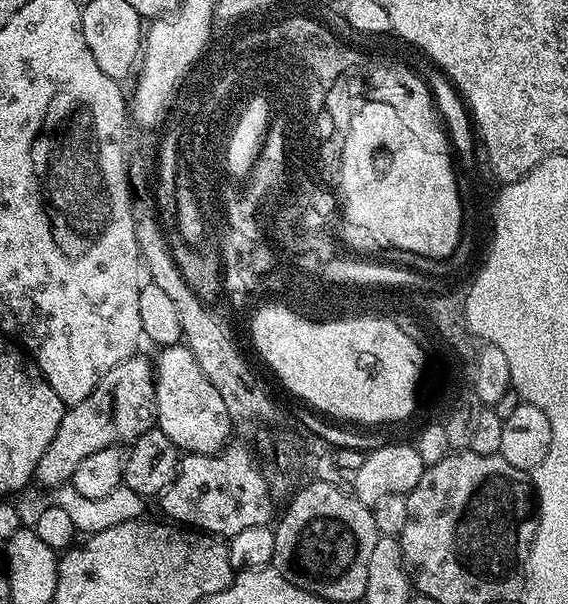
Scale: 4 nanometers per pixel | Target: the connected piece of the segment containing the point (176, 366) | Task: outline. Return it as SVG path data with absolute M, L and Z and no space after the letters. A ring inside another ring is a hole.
M183 343L164 346L159 349L160 357L155 357L154 371L156 373L156 424L174 442L181 453L191 454L198 452L207 456L223 453L224 447L233 439L232 427L234 421L226 410L226 402L222 402L222 394L214 390L210 378L202 372L202 366L194 358L194 354Z

